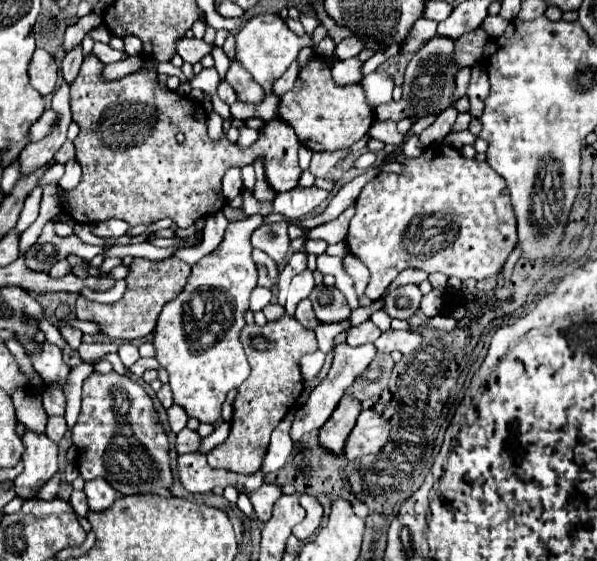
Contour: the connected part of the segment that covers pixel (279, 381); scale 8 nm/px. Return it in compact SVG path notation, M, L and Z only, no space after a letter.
M284 315L276 323L266 323L264 327L246 325L242 329L242 345L252 373L244 381L244 389L238 389L234 399L230 437L206 455L212 467L248 475L260 469L270 445L270 433L302 395L304 381L300 373L300 359L306 353L318 351L318 343L314 331L304 329L294 317Z

